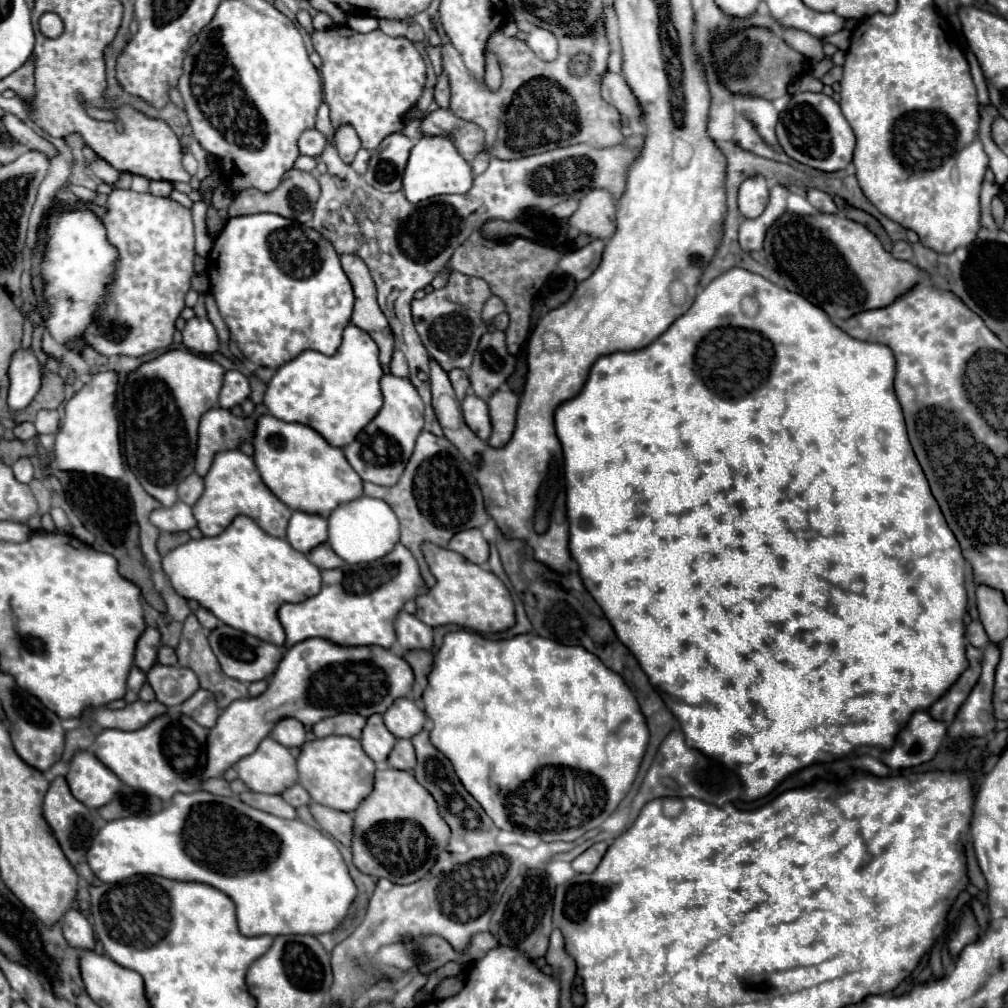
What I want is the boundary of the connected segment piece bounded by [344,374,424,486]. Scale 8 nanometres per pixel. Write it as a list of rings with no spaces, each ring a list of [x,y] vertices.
[[[384,374],[380,386],[384,394],[384,406],[380,408],[376,418],[356,436],[356,440],[344,446],[344,454],[364,482],[394,486],[414,452],[418,434],[422,432],[424,404],[408,378],[394,378],[392,374]]]

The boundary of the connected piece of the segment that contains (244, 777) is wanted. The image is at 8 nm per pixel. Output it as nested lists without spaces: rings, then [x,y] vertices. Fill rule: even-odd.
[[[264,738],[258,750],[246,758],[240,758],[234,768],[238,778],[252,792],[260,794],[282,794],[298,780],[296,758],[288,748],[272,738]]]

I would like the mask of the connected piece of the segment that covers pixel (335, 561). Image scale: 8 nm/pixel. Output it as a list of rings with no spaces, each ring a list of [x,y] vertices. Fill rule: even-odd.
[[[324,542],[322,546],[316,546],[310,554],[308,554],[310,562],[314,562],[320,570],[326,570],[326,568],[342,568],[344,562],[342,558],[338,558],[334,554],[334,550],[330,550],[330,546]]]

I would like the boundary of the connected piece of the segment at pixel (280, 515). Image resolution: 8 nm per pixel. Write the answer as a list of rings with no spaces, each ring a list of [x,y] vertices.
[[[228,450],[228,452],[216,454],[210,472],[204,478],[204,484],[206,484],[206,490],[192,508],[198,520],[198,528],[202,530],[204,536],[222,534],[236,516],[244,514],[252,518],[266,534],[276,538],[286,538],[286,526],[292,516],[292,510],[266,488],[254,460],[246,456],[244,452]]]

